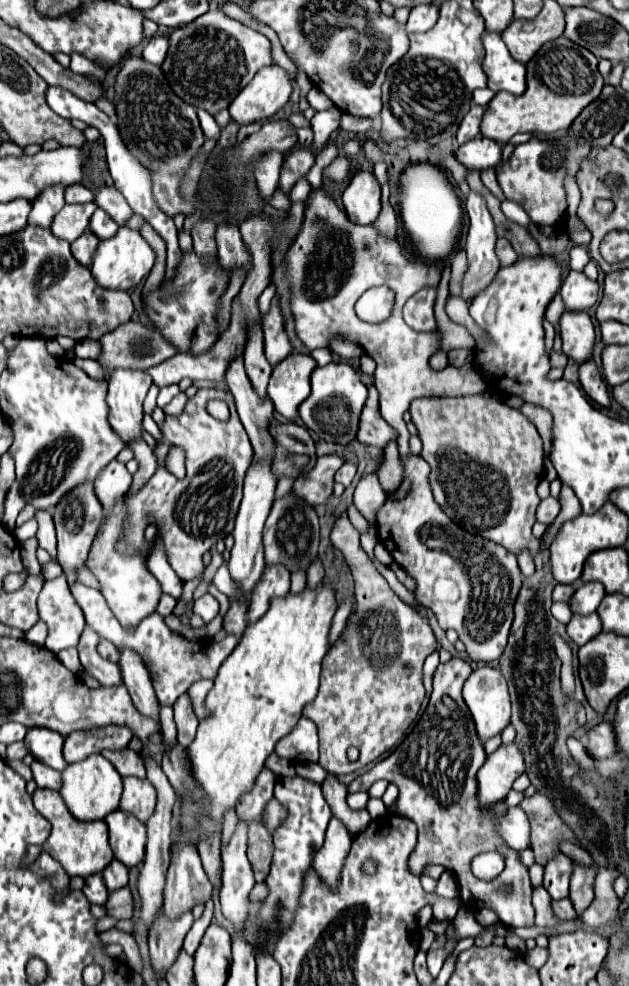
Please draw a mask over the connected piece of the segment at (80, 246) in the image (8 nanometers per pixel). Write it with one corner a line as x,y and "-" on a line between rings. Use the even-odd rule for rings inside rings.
84,231
76,241
72,241
72,255
76,257
76,261
80,261
80,265
84,265
84,267
90,267
90,263
92,263
92,255
94,255
94,251
96,251
96,247
98,247
98,237
96,235
92,235
90,231

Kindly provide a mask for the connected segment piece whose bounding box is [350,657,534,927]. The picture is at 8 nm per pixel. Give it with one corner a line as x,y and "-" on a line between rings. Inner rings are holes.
452,657
448,663
440,663
434,675
434,689
430,703
414,725
412,733
368,773
356,777
350,783
350,791
368,791
378,779
386,779
398,787
396,815
408,817
418,825
418,845
408,859
410,873
420,877
428,865
442,865
456,873
462,905
480,911
484,907
494,909
506,927
532,927
534,907
530,903
532,887
528,869
518,861
516,851
504,849
506,867
492,881
480,881
470,871
470,859
480,851
504,847
494,835
488,815
504,815
506,805
482,809
476,801
476,771
484,765
486,753
478,741
474,721
462,699
462,685
470,677
472,669
466,661
-
510,883
512,893
508,897
498,895
498,887

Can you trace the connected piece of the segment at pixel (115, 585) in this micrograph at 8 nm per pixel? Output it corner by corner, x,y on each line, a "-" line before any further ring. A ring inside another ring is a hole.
120,499
112,513
108,515
102,533
96,537
90,557
86,561
86,567
96,575
96,579
102,585
102,595
108,603
108,607
112,609
112,613
116,615
116,619
120,621
122,627
130,627
130,625
138,625
144,617
152,615
158,599
160,599
160,585
154,579
154,575
146,569
146,557
126,557
122,553
116,551
116,541
122,533
122,523
126,519
126,511
124,511
124,499

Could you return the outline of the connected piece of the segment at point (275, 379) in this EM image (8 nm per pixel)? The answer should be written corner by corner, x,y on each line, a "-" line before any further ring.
290,353
272,369
268,397
274,409
290,421
298,417
298,405
310,395
310,373
314,367
316,361
310,355

